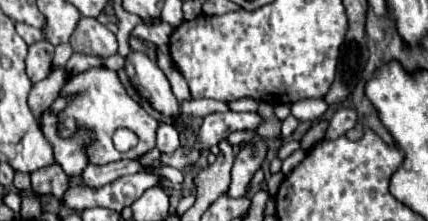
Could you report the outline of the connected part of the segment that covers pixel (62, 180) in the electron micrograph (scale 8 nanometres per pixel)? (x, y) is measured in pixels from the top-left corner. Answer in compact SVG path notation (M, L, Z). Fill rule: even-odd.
M53 163L47 165L45 169L37 169L31 173L31 185L35 191L43 193L43 195L53 195L53 197L61 197L65 193L65 189L69 187L69 179L63 173L63 169Z

